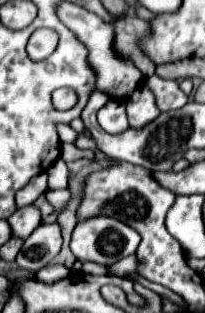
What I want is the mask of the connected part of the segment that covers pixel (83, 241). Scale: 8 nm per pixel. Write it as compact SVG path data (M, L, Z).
M92 217L76 225L70 249L80 261L112 265L122 257L134 255L140 235L112 217Z

